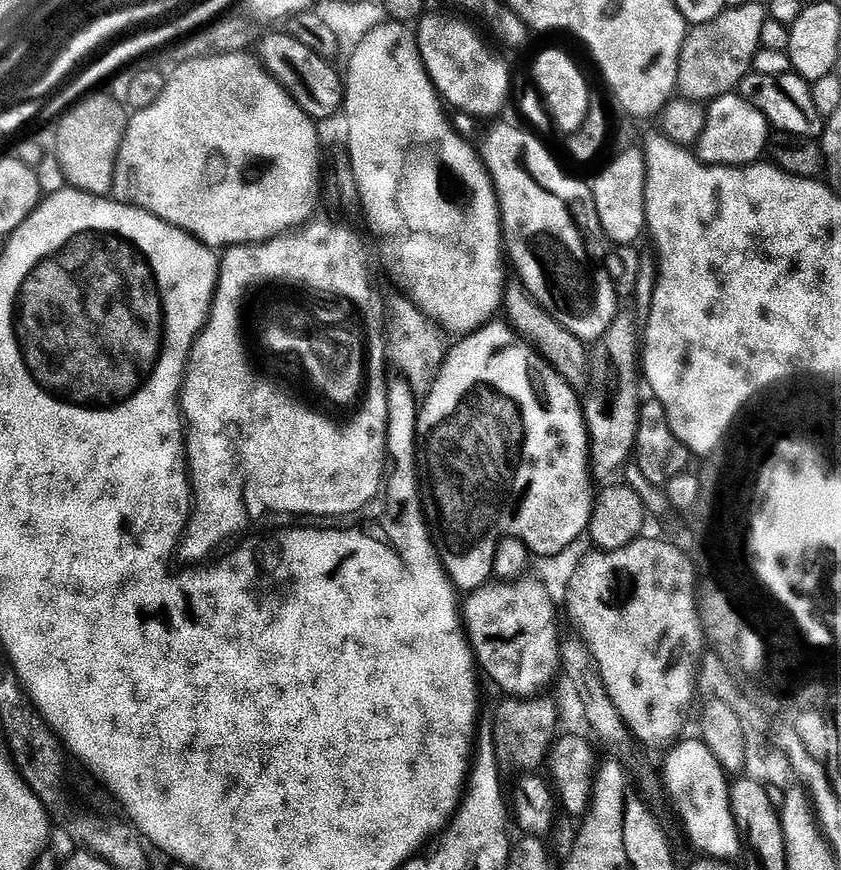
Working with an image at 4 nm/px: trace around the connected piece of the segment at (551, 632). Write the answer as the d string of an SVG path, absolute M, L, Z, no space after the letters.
M554 616L542 630L522 630L522 624L516 624L516 630L504 630L502 634L478 634L474 628L466 628L469 645L473 651L475 663L502 690L505 695L517 699L527 699L541 691L542 682L557 673L559 665L560 635L557 617Z

